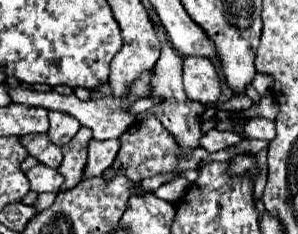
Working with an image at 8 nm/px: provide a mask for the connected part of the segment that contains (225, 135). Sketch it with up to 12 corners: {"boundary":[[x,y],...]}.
{"boundary":[[210,130],[200,146],[208,152],[230,148],[242,140],[236,132]]}

